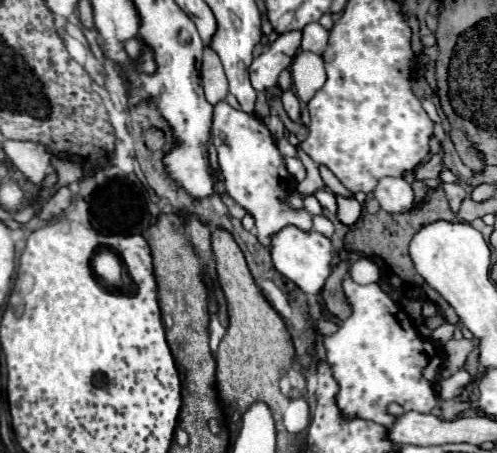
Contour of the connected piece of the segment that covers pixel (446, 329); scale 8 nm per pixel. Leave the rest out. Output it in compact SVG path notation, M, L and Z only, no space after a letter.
M443 323L441 327L437 327L437 329L433 331L433 341L435 341L435 343L447 343L447 341L453 337L453 331L455 331L453 325Z

